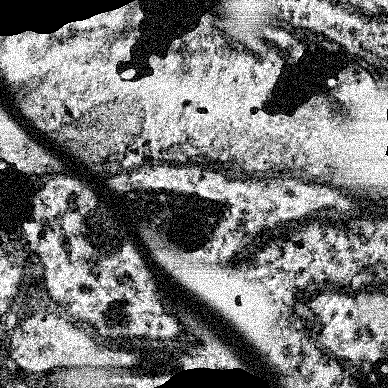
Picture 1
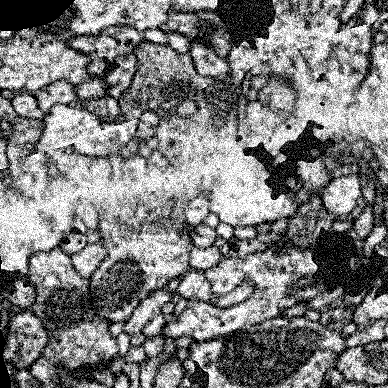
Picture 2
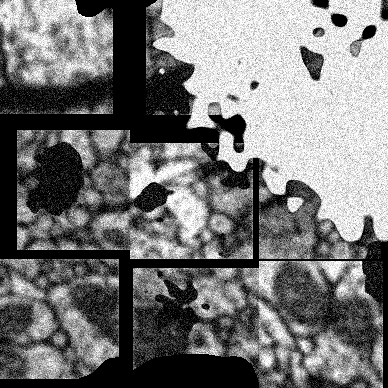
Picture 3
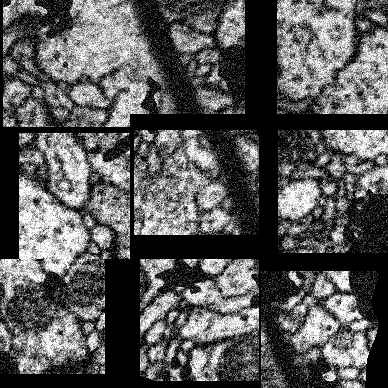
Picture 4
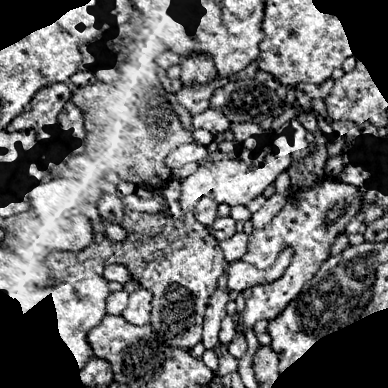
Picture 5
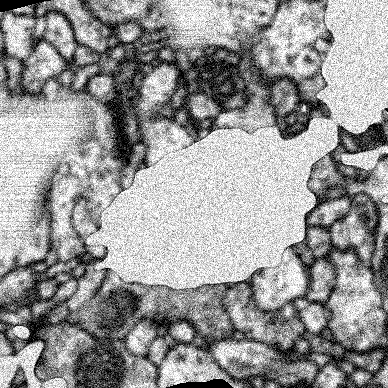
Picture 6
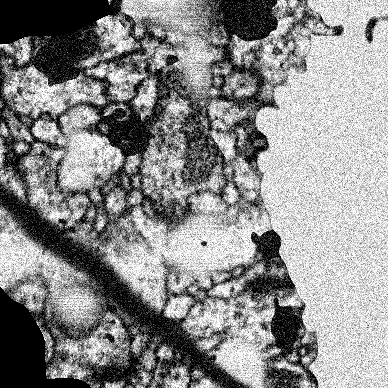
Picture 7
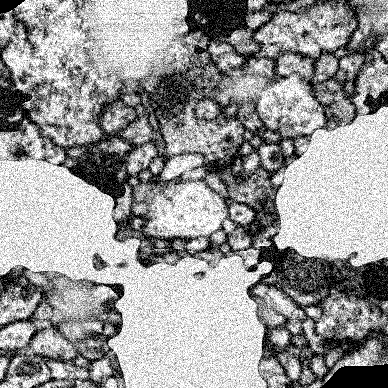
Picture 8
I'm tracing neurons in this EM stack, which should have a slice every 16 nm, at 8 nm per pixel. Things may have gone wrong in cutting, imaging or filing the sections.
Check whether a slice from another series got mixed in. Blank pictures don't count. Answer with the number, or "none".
1

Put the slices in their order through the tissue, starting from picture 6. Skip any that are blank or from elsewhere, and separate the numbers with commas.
6, 7, 4, 5, 2, 8, 3

